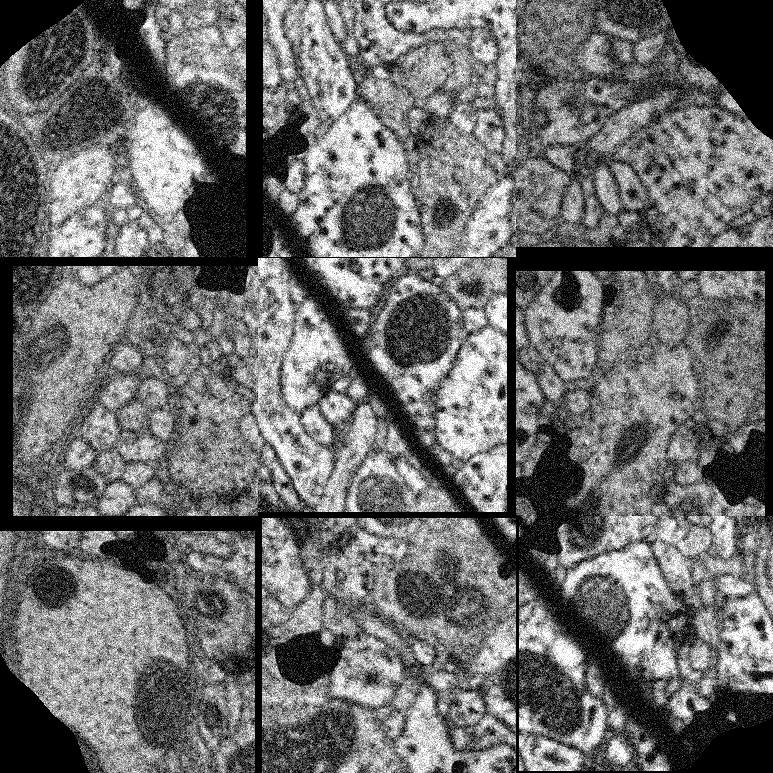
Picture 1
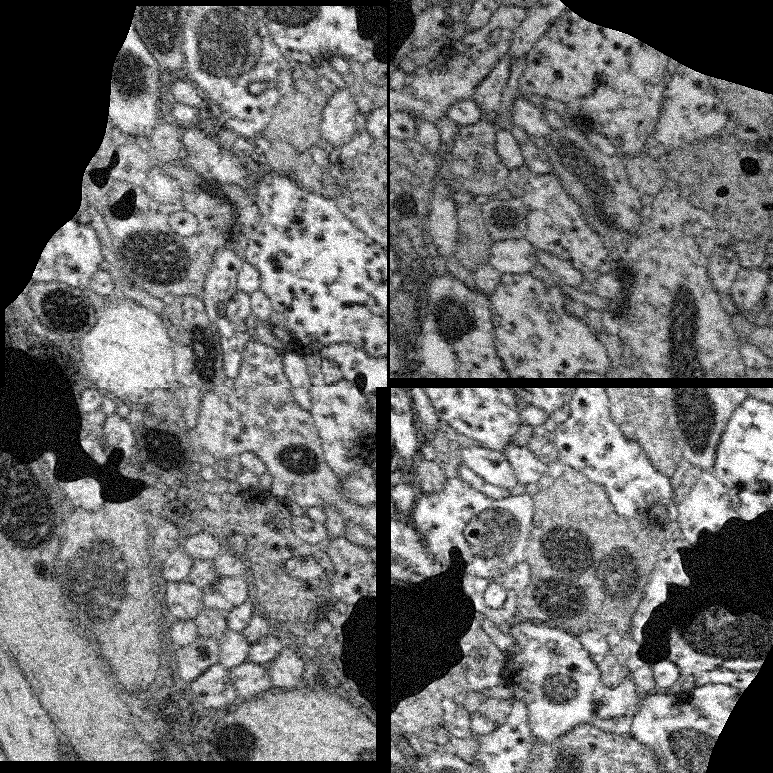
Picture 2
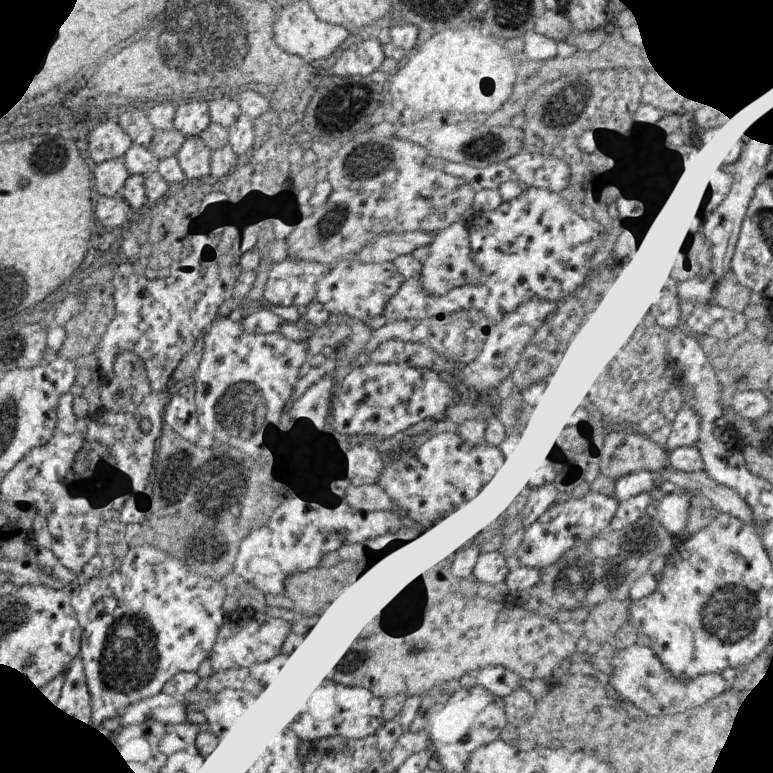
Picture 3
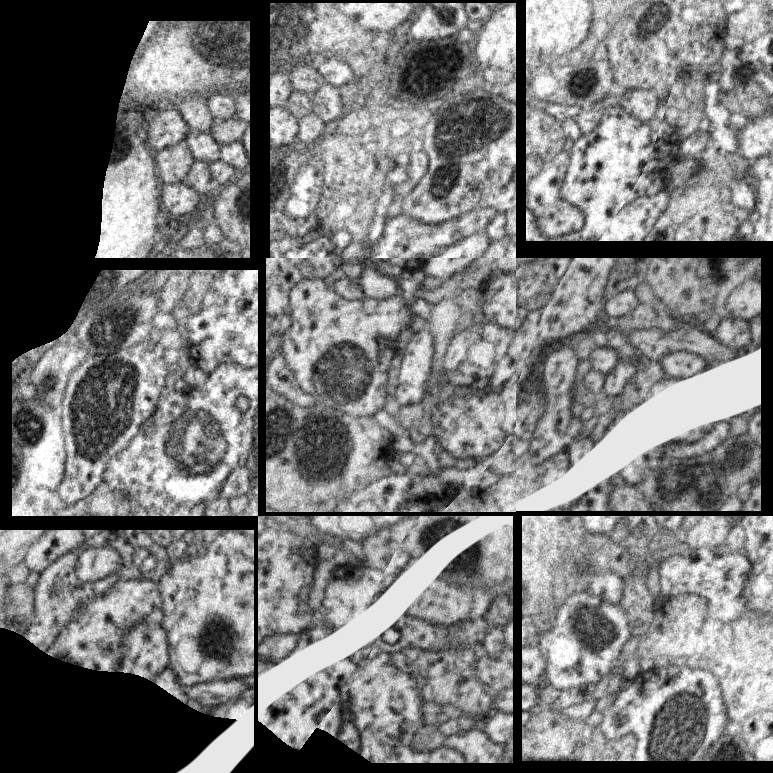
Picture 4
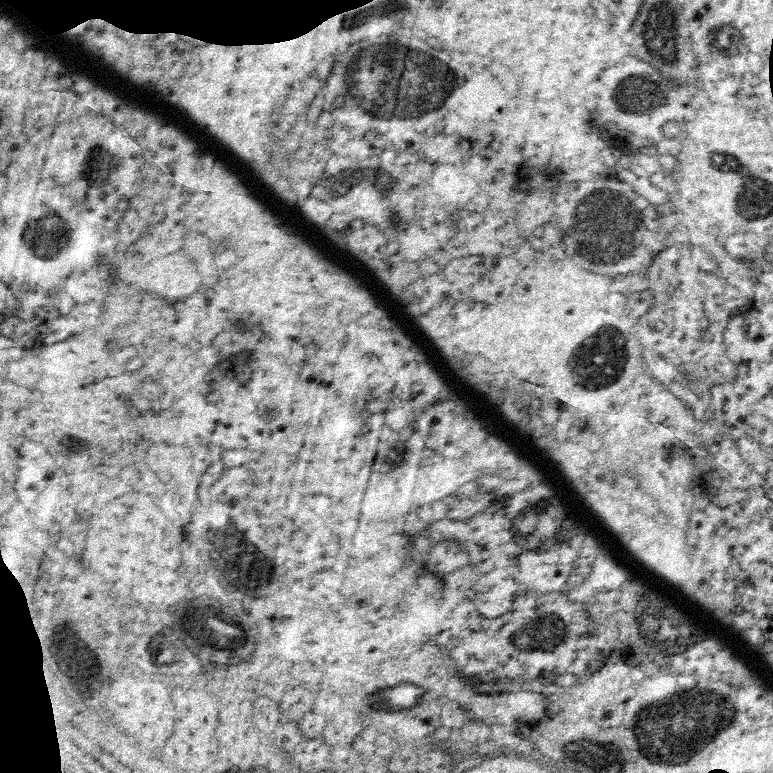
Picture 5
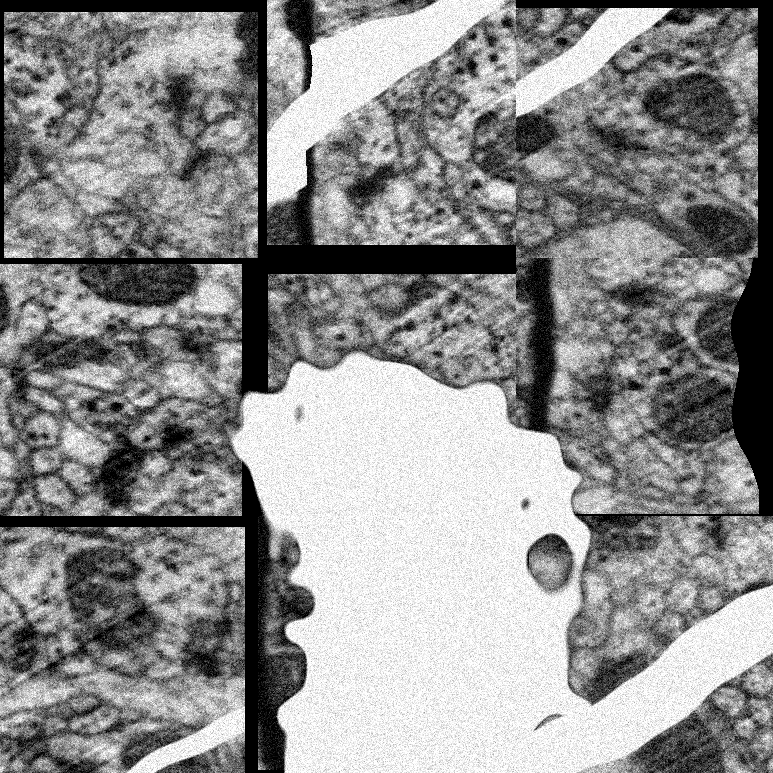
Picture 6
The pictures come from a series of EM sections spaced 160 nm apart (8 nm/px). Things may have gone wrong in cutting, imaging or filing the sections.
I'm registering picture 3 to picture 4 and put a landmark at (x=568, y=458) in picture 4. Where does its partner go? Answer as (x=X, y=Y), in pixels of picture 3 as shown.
(x=492, y=554)

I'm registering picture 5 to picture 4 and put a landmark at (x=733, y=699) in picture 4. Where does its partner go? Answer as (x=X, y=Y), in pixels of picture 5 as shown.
(x=589, y=59)

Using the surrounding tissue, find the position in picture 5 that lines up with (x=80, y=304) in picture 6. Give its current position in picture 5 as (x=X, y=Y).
(x=352, y=125)

